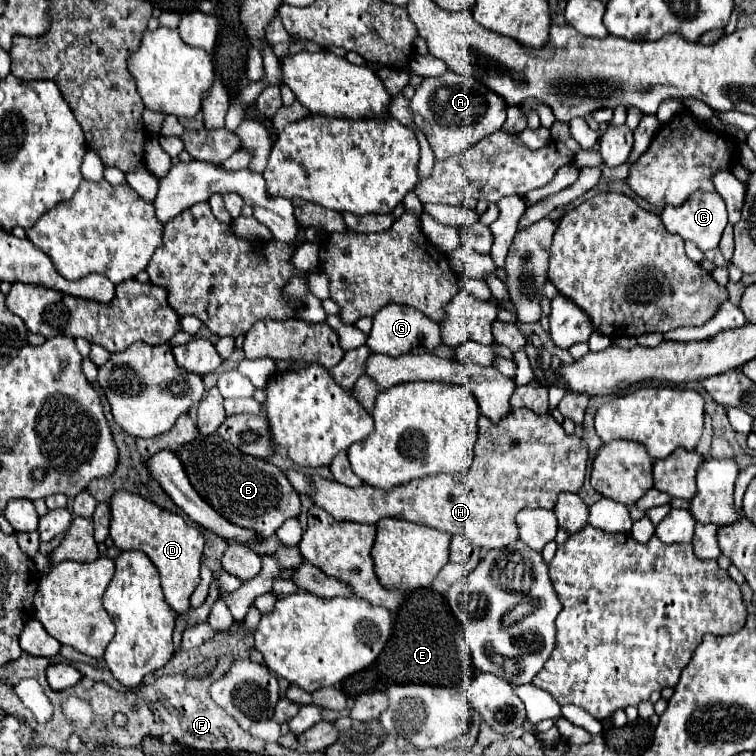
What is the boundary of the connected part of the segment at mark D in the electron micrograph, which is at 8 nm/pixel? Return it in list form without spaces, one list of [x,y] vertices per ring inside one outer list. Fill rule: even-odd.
[[[117,490],[109,500],[111,510],[111,538],[121,550],[141,550],[157,566],[161,574],[161,586],[167,604],[183,614],[189,610],[189,594],[199,584],[199,568],[203,558],[203,534],[189,526],[179,514],[159,508],[157,504],[131,494],[127,490]]]

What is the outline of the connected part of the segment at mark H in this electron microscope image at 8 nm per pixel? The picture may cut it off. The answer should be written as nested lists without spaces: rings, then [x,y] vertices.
[[[529,408],[511,410],[501,422],[493,424],[489,418],[479,418],[479,438],[475,444],[475,458],[467,472],[461,474],[435,474],[397,486],[397,490],[373,490],[363,484],[359,488],[347,488],[339,482],[325,480],[321,476],[311,476],[311,500],[315,506],[321,506],[335,520],[359,522],[359,524],[377,524],[383,518],[399,518],[413,524],[429,526],[447,534],[465,534],[481,552],[495,550],[499,546],[509,546],[519,540],[515,514],[525,508],[547,508],[551,510],[561,492],[579,492],[585,480],[589,450],[581,438],[575,434],[565,434],[563,426],[551,414],[535,414]]]

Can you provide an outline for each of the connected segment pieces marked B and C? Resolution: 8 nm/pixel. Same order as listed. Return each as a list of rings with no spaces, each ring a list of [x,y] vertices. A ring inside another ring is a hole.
[[[217,434],[187,442],[177,456],[183,462],[193,488],[211,508],[237,526],[257,530],[263,538],[273,536],[287,518],[295,518],[301,512],[299,494],[275,464],[241,454],[241,450]]]
[[[717,192],[693,194],[685,206],[665,208],[661,220],[669,232],[695,242],[701,252],[707,252],[717,248],[721,240],[727,226],[727,208]]]

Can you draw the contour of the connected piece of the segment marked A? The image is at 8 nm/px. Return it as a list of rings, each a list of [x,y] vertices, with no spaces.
[[[453,70],[437,78],[425,78],[415,90],[411,110],[415,114],[415,124],[427,136],[437,160],[447,160],[455,154],[461,154],[481,138],[499,132],[507,120],[507,104],[499,94],[493,94],[475,78],[461,76]]]

